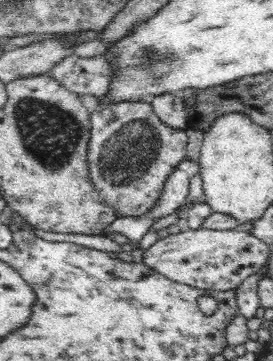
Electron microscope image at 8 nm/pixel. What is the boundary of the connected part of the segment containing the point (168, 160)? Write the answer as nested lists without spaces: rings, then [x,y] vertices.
[[[143,99],[138,102],[111,102],[102,100],[90,115],[90,174],[93,185],[101,194],[106,204],[113,206],[118,217],[134,217],[146,214],[158,200],[162,192],[162,184],[168,174],[185,160],[188,135],[185,130],[166,126],[154,112],[150,101]]]

